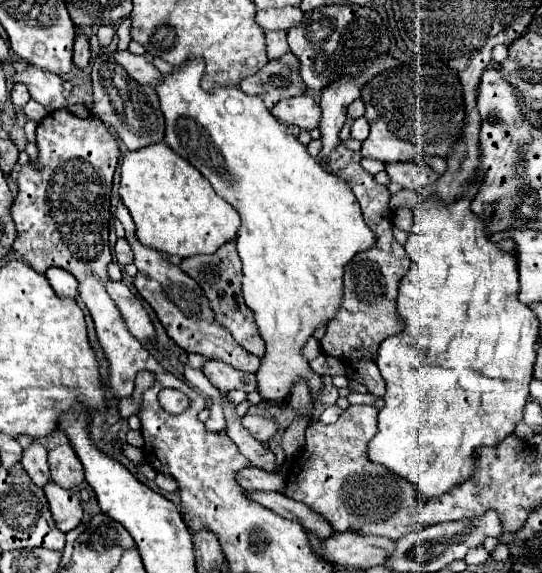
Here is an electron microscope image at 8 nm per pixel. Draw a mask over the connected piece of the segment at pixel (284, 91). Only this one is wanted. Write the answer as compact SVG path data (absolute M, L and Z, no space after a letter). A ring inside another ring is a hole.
M292 51L284 53L280 59L270 59L256 75L246 77L240 89L248 95L258 95L272 109L278 101L298 97L306 93L304 81L298 75L300 63Z

